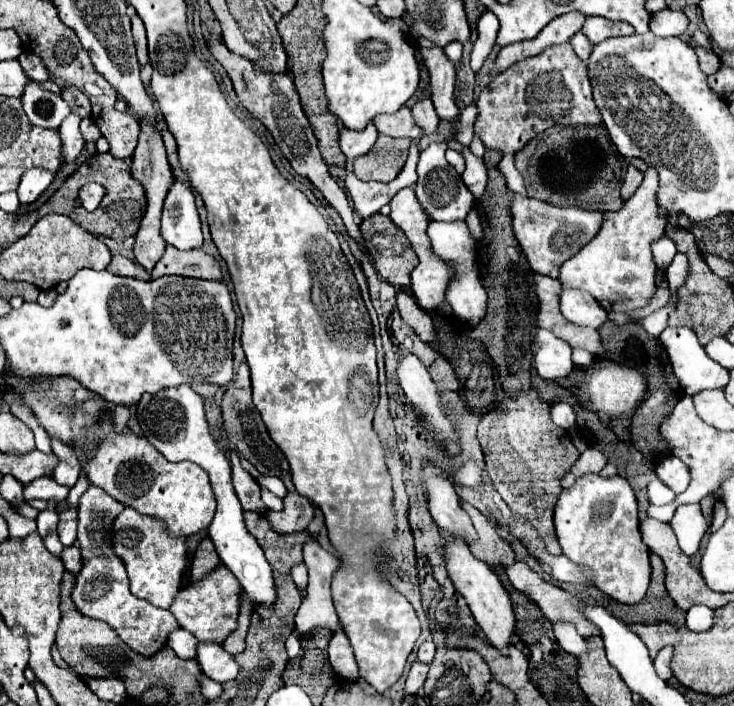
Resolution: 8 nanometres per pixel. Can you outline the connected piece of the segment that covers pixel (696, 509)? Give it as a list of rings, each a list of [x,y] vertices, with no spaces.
[[[698,503],[694,505],[680,505],[676,509],[674,519],[670,525],[674,527],[674,535],[678,537],[678,543],[684,551],[684,555],[694,557],[700,549],[700,541],[706,535],[712,519],[702,515],[702,509]]]

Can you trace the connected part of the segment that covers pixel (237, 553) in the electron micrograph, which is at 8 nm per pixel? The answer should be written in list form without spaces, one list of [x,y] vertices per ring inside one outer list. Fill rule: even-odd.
[[[178,385],[162,389],[154,395],[144,395],[136,407],[136,419],[140,423],[142,435],[158,449],[168,461],[192,461],[206,469],[210,475],[210,483],[218,501],[218,511],[214,515],[214,521],[208,529],[210,539],[216,545],[216,551],[222,559],[222,563],[234,573],[234,577],[240,581],[242,589],[250,597],[254,605],[272,607],[276,601],[276,587],[272,569],[260,551],[256,539],[246,531],[244,519],[242,519],[242,507],[236,497],[236,491],[232,487],[230,477],[230,461],[228,457],[216,447],[216,441],[212,439],[208,431],[208,423],[204,417],[204,403],[198,393],[192,391],[190,385]]]

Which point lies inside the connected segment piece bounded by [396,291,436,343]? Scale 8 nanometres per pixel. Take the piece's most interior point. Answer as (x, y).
(412, 313)

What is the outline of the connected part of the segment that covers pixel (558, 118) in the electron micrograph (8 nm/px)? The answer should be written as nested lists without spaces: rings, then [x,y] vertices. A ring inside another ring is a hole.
[[[570,43],[554,45],[542,51],[540,55],[524,59],[512,65],[510,69],[502,71],[492,79],[492,83],[486,89],[482,89],[476,105],[480,109],[480,115],[474,125],[474,133],[482,139],[484,147],[500,151],[504,155],[518,153],[530,139],[534,139],[538,133],[554,125],[600,125],[602,123],[600,111],[592,99],[592,87],[588,81],[586,63],[574,55]]]

